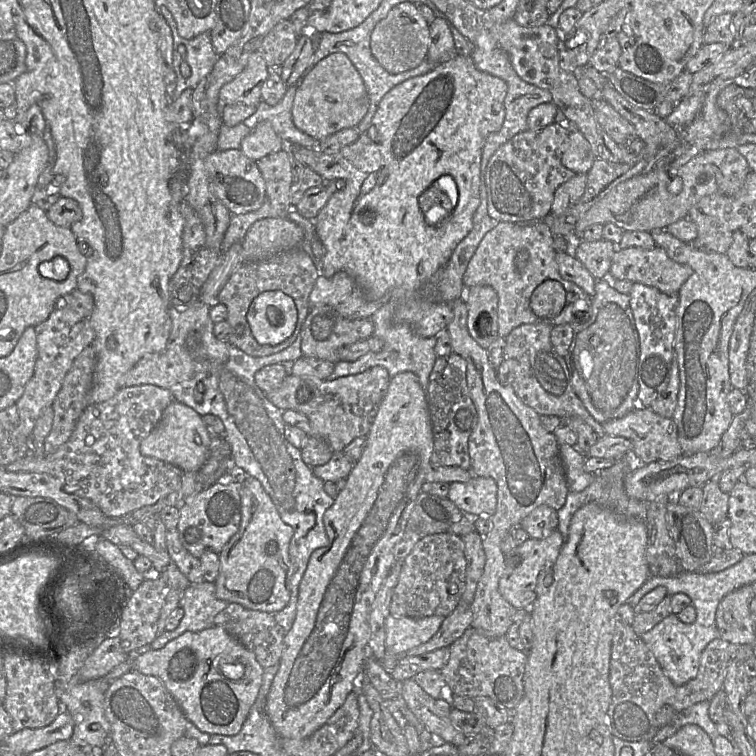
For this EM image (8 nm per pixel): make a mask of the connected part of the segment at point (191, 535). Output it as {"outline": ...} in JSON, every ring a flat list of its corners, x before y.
{"outline":[[219,480,179,506,180,517,177,525,179,539,192,556,199,559,205,552,219,554,238,531,241,522,241,487,241,482,237,480]]}

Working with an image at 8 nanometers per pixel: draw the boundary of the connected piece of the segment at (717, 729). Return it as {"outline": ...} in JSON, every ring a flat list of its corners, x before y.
{"outline":[[702,701,685,709,670,724,661,728,651,740,653,745,661,744,665,739,674,735,680,728,688,724,701,727,711,739,721,735,733,742,732,734,726,722,714,723,709,717,710,701]]}

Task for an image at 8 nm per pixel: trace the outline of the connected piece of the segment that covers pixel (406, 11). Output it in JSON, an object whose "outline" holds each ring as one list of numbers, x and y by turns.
{"outline":[[412,2,395,5,374,27,370,47,374,58,391,74,399,74,419,66,427,59,431,38,429,23]]}

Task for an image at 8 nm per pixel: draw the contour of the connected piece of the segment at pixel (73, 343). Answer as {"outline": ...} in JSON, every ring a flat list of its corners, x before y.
{"outline":[[75,289,59,297,50,316,35,326,38,356,34,373,26,384,22,396,16,402,21,430,27,437,32,435,35,423,43,411,53,405,74,360,84,348,92,346,95,338,95,332,91,326,93,308,93,297]]}

